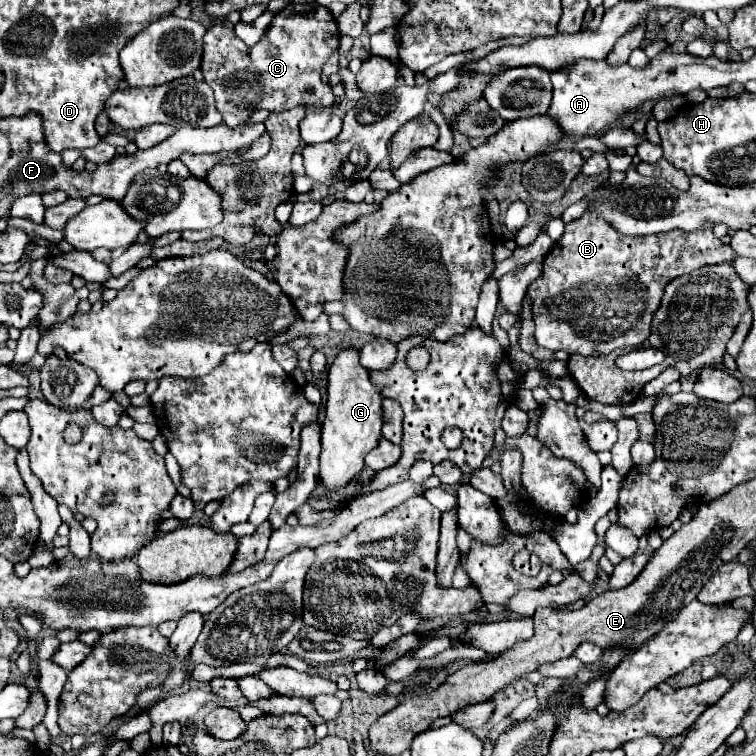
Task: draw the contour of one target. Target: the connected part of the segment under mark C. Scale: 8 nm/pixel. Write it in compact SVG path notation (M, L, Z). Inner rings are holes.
M290 4L284 10L274 15L271 25L264 38L254 44L246 46L234 34L230 26L214 24L204 36L204 56L202 56L202 72L206 84L214 90L216 110L222 114L226 126L242 124L254 110L268 110L268 112L286 112L294 106L318 106L326 108L334 104L334 94L328 84L320 80L322 66L330 58L330 54L338 48L338 28L334 16L328 8L320 8L314 4Z

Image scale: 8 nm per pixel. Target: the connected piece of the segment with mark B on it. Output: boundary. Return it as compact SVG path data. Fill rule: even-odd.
M582 216L566 224L562 238L544 258L546 268L542 276L536 278L526 290L526 298L532 300L532 320L536 328L534 338L538 346L550 348L552 352L568 350L568 354L582 354L582 356L608 354L612 350L626 346L636 348L648 340L650 336L648 316L650 312L652 314L656 312L664 286L670 280L708 264L734 262L734 258L736 252L732 250L732 246L722 244L712 234L712 228L706 228L704 232L670 230L652 236L620 236L606 224L606 220L598 216Z

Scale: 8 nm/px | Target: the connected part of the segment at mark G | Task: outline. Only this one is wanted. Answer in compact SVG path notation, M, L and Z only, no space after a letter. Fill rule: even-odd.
M342 350L328 370L328 402L322 422L322 454L318 480L328 492L346 488L364 468L364 458L376 448L382 428L382 396L368 380L368 370L360 366L356 350Z

